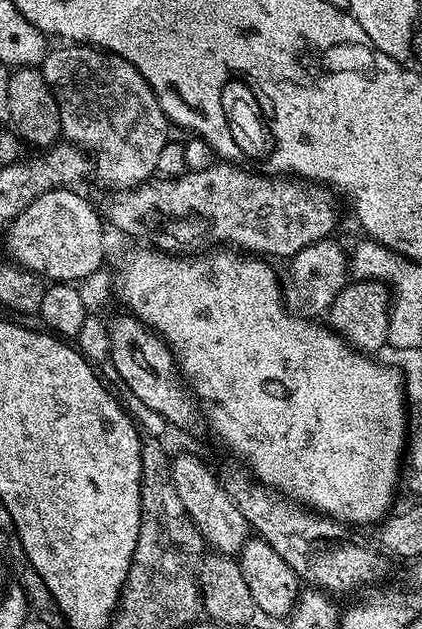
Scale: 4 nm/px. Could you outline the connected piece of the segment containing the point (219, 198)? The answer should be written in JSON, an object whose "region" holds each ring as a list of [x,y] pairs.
{"region":[[[218,160],[208,168],[191,170],[178,178],[158,178],[143,182],[132,190],[114,190],[111,198],[100,206],[100,213],[109,225],[111,222],[116,229],[134,238],[140,237],[143,230],[151,247],[175,256],[194,256],[223,246],[254,256],[289,260],[321,238],[329,238],[335,233],[339,199],[331,187],[294,176],[285,177],[269,178],[266,174],[253,174],[245,170],[242,164]]]}

